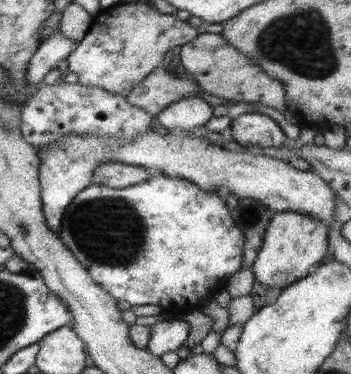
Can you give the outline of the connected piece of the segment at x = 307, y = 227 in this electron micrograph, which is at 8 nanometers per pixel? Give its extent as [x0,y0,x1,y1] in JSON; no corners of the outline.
[251,211,329,289]

